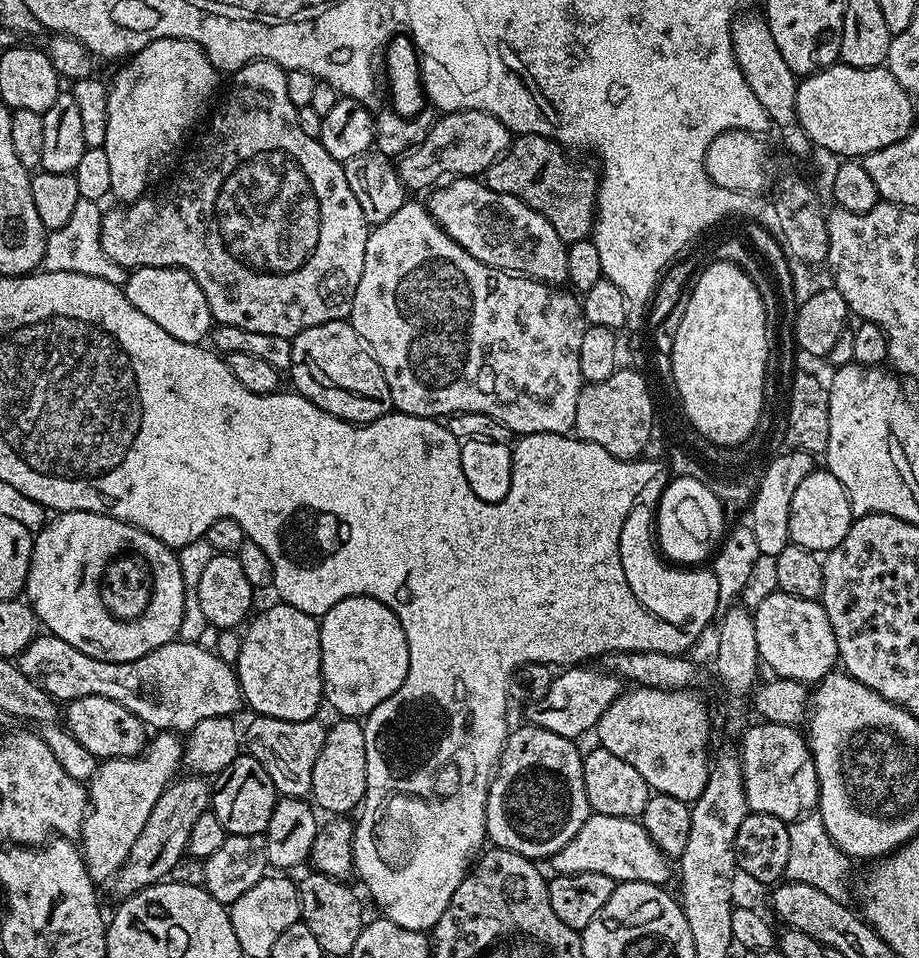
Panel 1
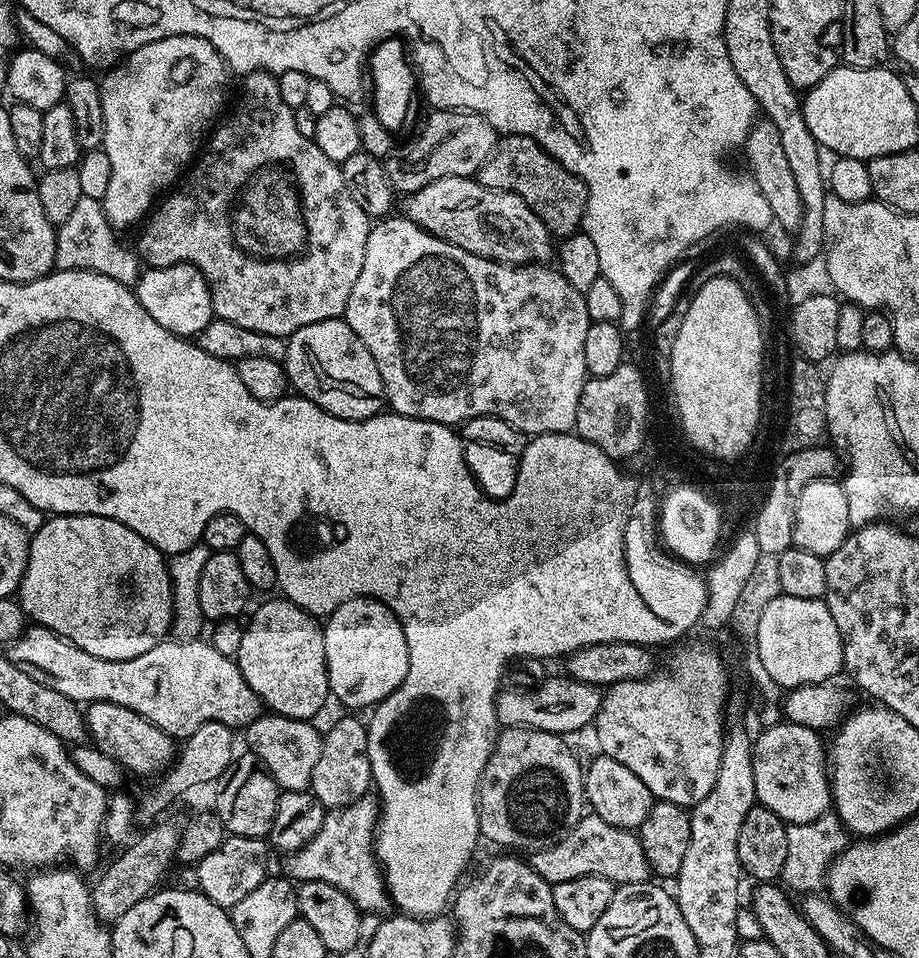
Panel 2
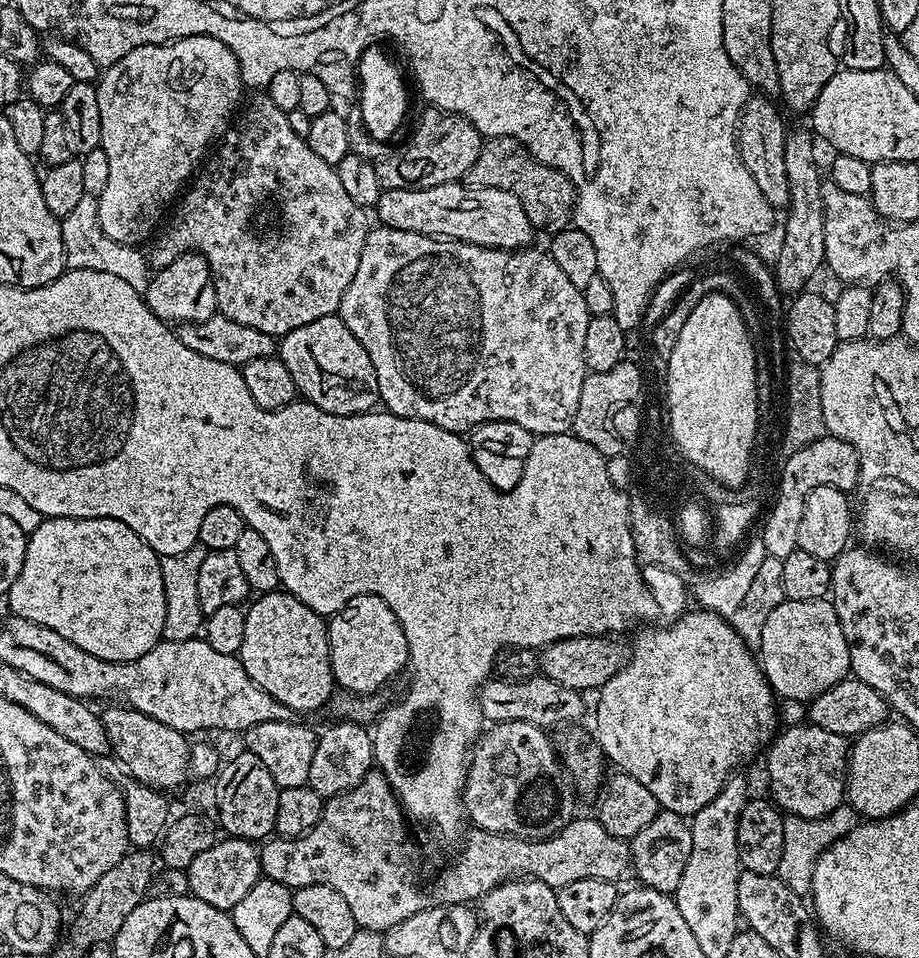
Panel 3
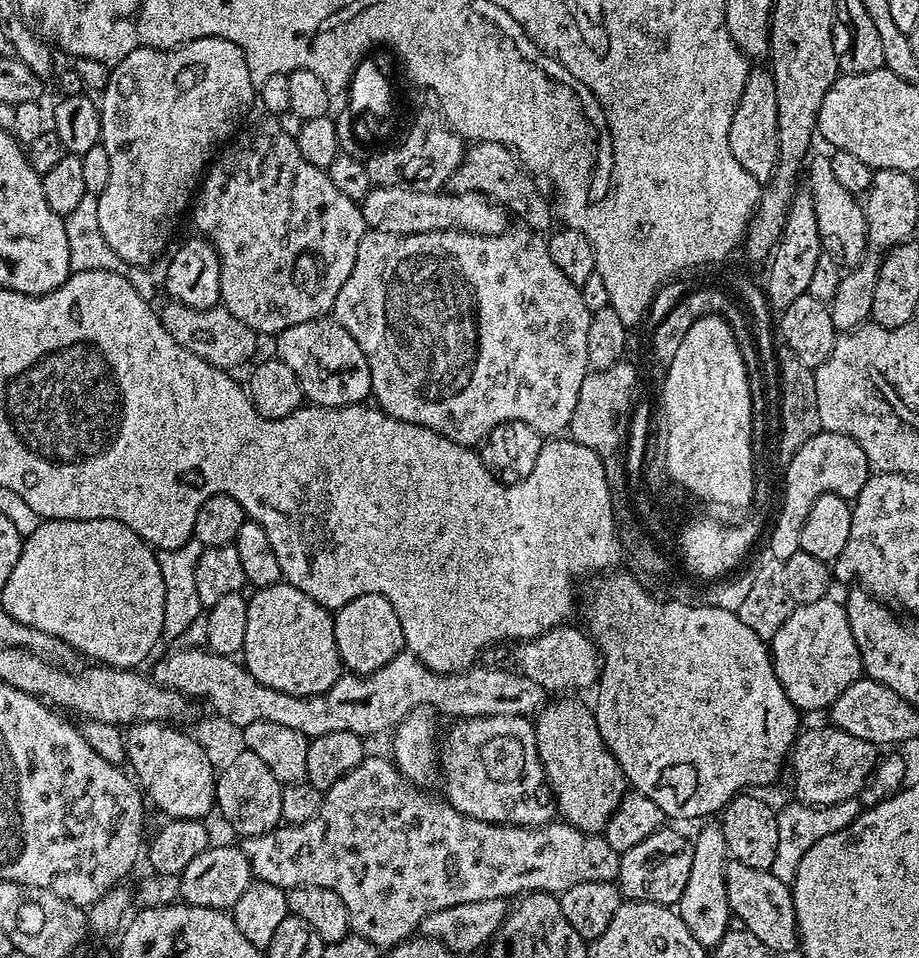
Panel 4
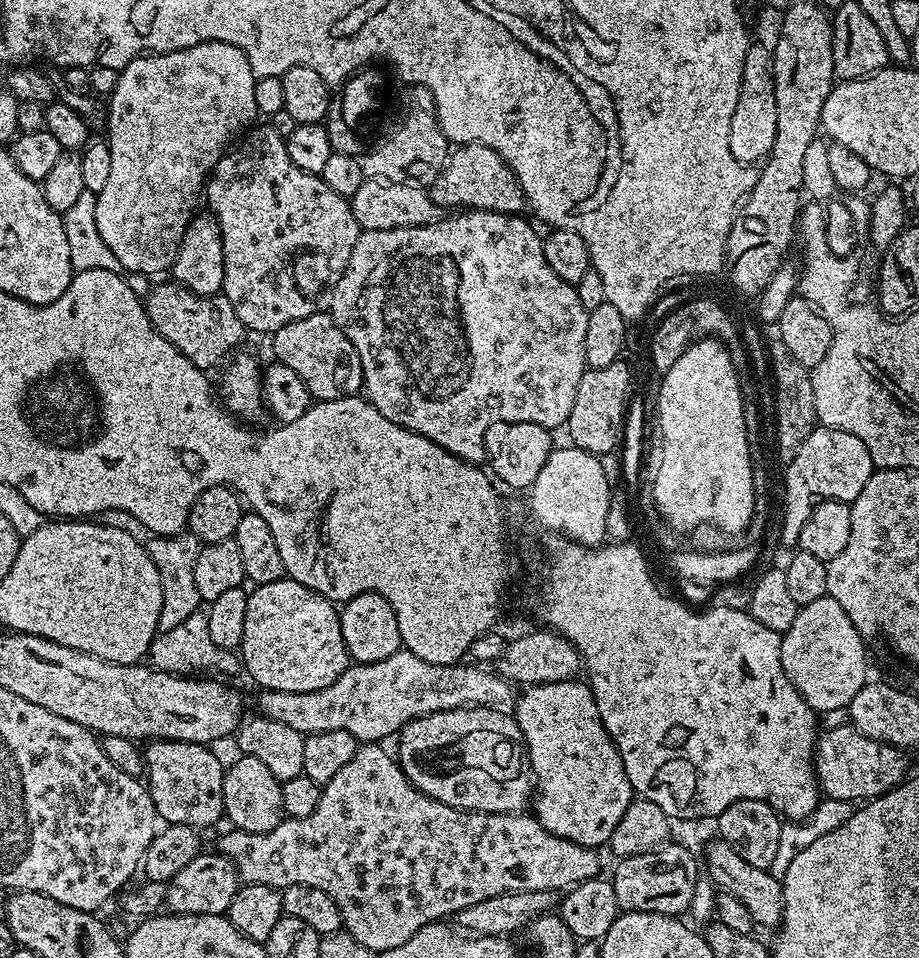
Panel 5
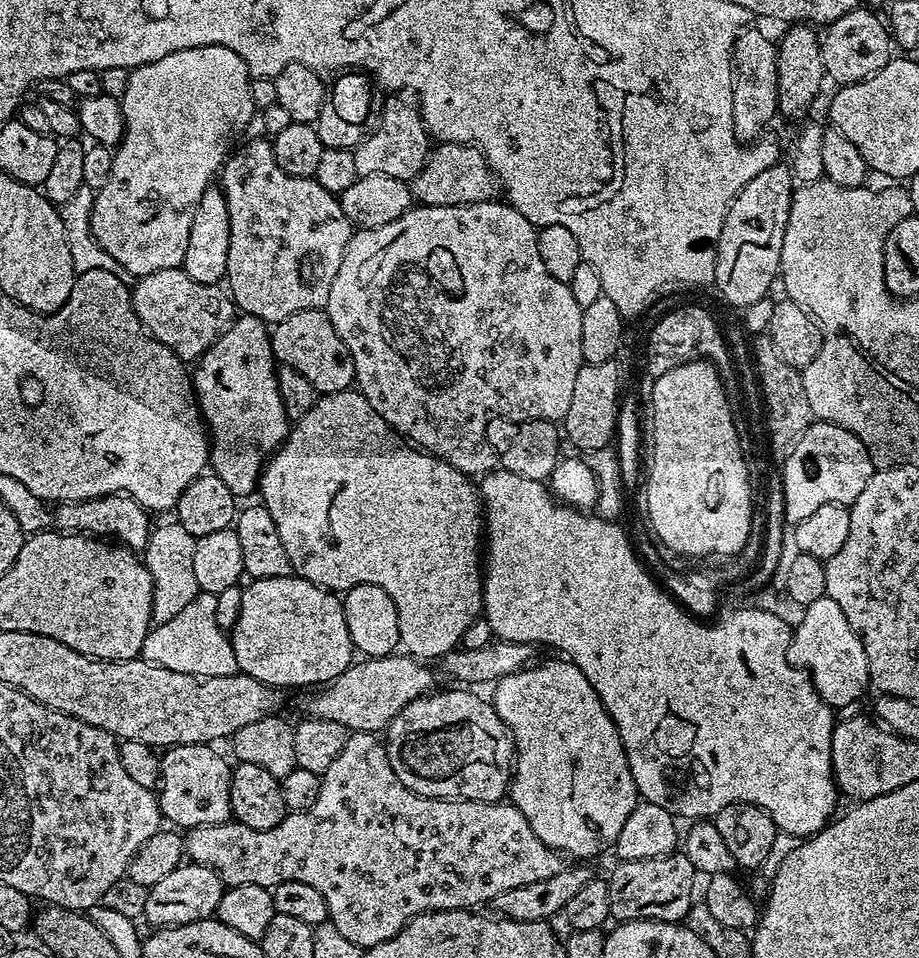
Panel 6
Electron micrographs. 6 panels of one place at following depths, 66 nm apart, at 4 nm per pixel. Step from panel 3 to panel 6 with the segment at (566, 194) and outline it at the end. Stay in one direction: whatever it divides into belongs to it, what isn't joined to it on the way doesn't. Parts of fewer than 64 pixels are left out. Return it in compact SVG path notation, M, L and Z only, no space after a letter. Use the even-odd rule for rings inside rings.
M437 143L429 151L428 161L410 181L412 198L420 206L462 206L497 195L498 181L484 154L471 144Z

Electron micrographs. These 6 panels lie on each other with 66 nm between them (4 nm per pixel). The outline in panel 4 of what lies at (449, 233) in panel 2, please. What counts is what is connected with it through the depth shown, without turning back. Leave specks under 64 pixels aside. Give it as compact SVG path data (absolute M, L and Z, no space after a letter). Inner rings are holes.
M402 186L372 187L366 198L359 201L364 219L365 229L374 232L389 232L391 236L426 236L429 234L500 234L509 227L510 213L495 200L475 192L474 194L458 194L441 190L439 192L423 192Z

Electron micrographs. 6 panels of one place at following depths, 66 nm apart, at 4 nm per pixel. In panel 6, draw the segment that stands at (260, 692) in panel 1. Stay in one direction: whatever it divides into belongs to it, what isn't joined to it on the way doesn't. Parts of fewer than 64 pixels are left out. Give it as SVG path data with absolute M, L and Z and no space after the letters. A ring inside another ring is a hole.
M295 574L278 578L252 580L243 585L241 609L230 639L236 667L241 673L272 688L308 688L311 684L327 686L354 663L354 649L341 597L335 591L319 588L314 582Z

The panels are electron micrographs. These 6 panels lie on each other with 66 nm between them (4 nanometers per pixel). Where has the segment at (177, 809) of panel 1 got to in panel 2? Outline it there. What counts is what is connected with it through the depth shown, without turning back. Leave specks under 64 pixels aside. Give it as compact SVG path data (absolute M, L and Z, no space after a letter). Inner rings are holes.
M161 819L159 822L145 827L142 831L144 833L140 837L137 835L123 849L125 852L97 878L96 884L94 880L90 888L92 909L100 921L114 922L118 918L122 918L122 914L126 914L126 910L130 910L138 902L142 902L142 898L151 896L161 887L160 879L167 874L168 867L174 864L180 841L180 828L172 825L166 819Z

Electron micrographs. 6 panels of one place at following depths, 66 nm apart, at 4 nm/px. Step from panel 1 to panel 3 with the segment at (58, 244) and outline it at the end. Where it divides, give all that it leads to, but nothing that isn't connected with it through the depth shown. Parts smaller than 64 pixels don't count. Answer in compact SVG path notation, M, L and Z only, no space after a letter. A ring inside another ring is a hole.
M84 195L74 205L74 210L60 220L62 230L62 246L64 247L64 262L68 268L82 270L102 270L102 274L114 274L114 278L122 278L134 290L143 293L148 288L150 279L150 260L147 255L140 253L141 249L109 238L106 230L102 230L102 222L98 222L97 197Z

